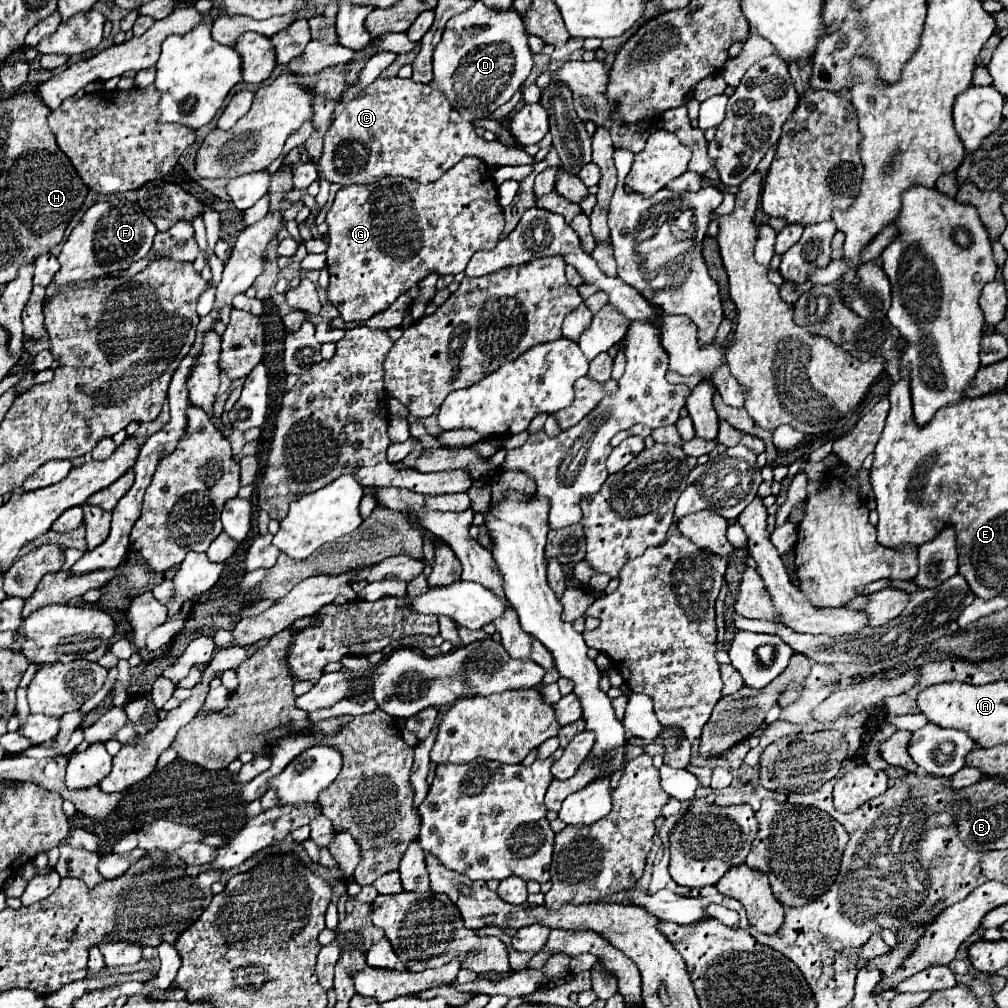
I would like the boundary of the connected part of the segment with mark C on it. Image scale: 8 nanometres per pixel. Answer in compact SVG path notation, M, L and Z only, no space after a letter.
M376 79L370 83L352 103L348 103L346 111L342 111L324 141L324 153L320 157L318 173L326 177L332 183L338 185L352 185L352 183L362 183L370 185L382 177L388 175L400 175L408 177L420 183L432 183L440 179L450 167L454 167L462 157L474 155L482 159L488 165L532 165L534 157L530 157L524 149L518 147L506 147L500 141L486 143L482 137L476 135L474 125L464 121L460 113L454 109L452 101L446 99L440 91L432 89L430 85L416 83L412 79Z

